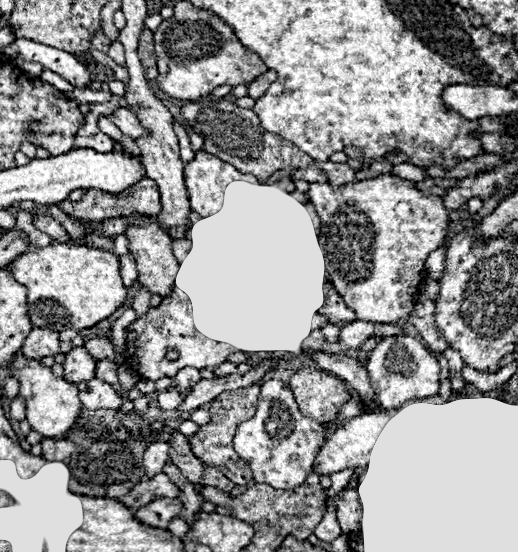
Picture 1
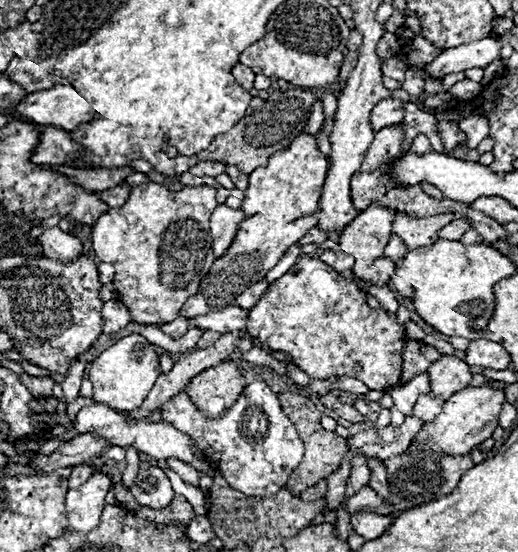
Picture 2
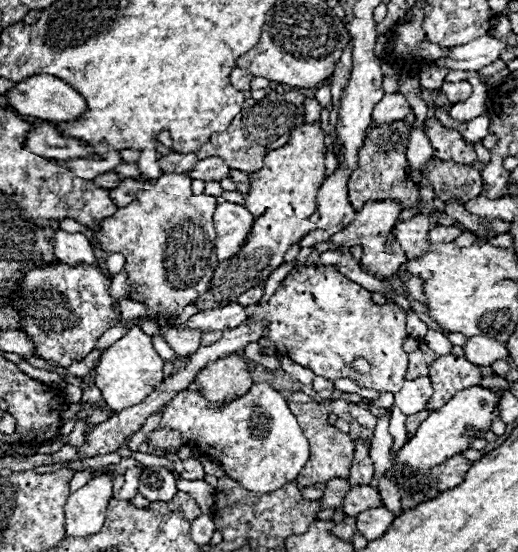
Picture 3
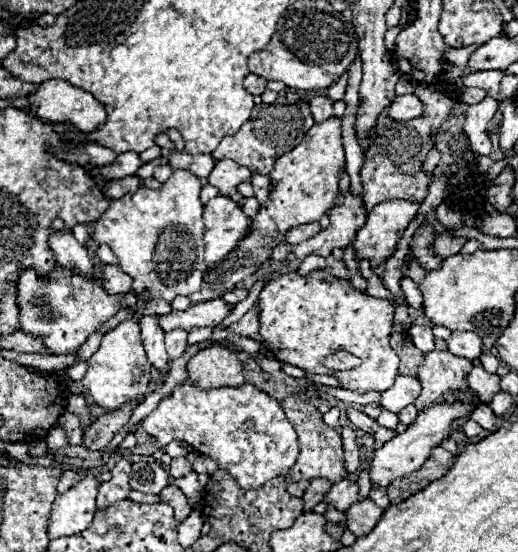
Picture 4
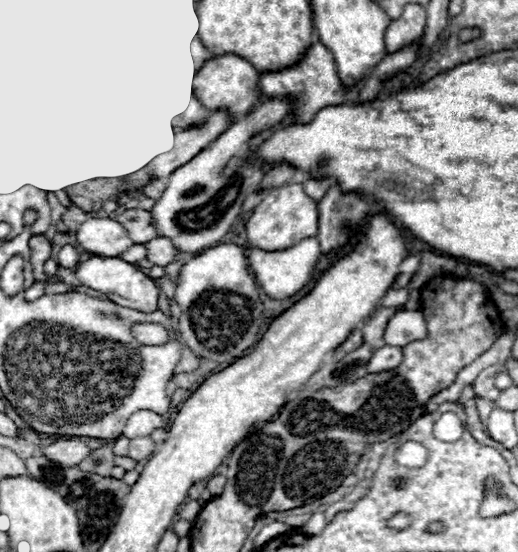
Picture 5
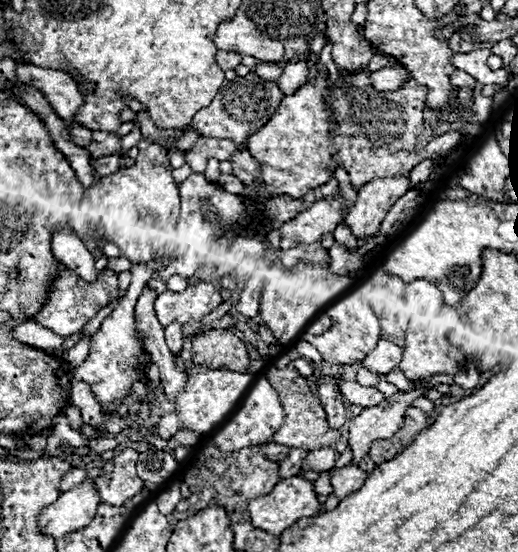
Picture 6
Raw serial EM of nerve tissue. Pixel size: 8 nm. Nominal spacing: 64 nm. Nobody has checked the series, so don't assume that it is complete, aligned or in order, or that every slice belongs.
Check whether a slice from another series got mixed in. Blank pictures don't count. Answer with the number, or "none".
5

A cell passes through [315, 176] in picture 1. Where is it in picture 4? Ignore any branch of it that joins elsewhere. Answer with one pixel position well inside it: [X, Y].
[227, 175]

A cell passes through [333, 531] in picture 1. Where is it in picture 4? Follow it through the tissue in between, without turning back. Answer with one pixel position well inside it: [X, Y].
[191, 530]

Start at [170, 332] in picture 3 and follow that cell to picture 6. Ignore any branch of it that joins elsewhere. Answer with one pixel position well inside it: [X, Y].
[174, 335]

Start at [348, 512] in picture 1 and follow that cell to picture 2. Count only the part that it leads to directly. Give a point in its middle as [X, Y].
[181, 511]

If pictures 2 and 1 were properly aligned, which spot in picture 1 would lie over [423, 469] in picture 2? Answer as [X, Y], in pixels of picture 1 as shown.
[98, 459]

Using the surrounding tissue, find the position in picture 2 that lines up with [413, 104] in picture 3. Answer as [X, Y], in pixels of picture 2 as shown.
[416, 103]

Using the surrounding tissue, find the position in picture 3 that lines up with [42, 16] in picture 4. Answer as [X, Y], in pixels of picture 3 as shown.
[30, 12]

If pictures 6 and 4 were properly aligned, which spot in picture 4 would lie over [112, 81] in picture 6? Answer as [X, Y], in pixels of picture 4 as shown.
[142, 103]

